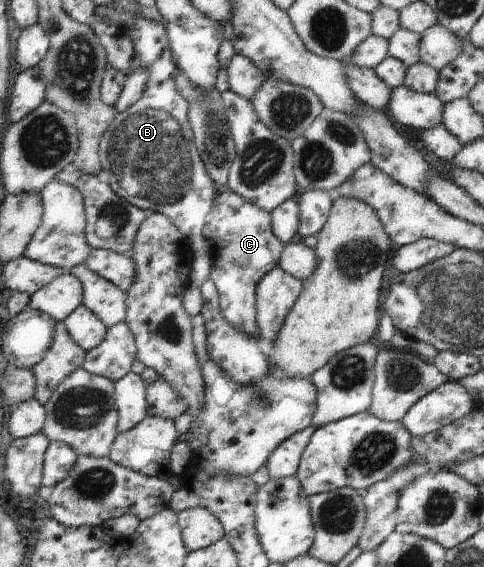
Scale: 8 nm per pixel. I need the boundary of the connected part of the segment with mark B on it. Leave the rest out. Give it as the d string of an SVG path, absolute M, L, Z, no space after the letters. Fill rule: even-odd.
M138 17L138 27L131 30L129 38L133 42L133 60L140 67L148 69L148 81L146 90L142 97L128 107L124 112L120 112L112 125L108 127L106 133L100 137L99 155L100 175L97 179L106 183L117 195L126 199L131 205L138 207L149 213L162 214L170 219L176 229L189 240L191 252L193 253L190 283L186 285L183 307L190 316L199 315L202 310L201 287L210 276L211 253L209 242L204 238L204 225L208 223L214 207L214 199L219 189L210 181L210 177L204 171L204 163L200 159L200 151L196 150L191 124L188 113L190 103L184 99L178 89L176 89L176 79L180 75L179 69L172 63L172 51L170 51L169 40L165 25L156 23L146 17Z

